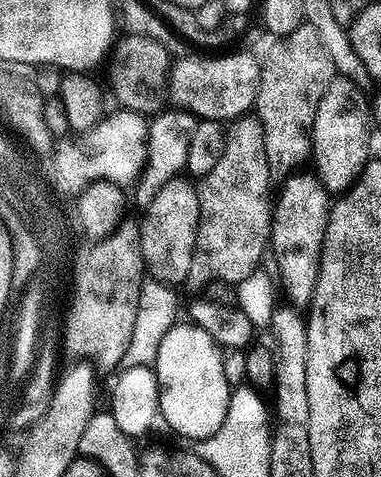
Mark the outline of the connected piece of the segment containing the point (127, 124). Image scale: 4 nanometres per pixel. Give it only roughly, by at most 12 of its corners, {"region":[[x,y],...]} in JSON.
{"region":[[115,109],[53,151],[54,190],[130,188],[147,164],[148,120]]}

